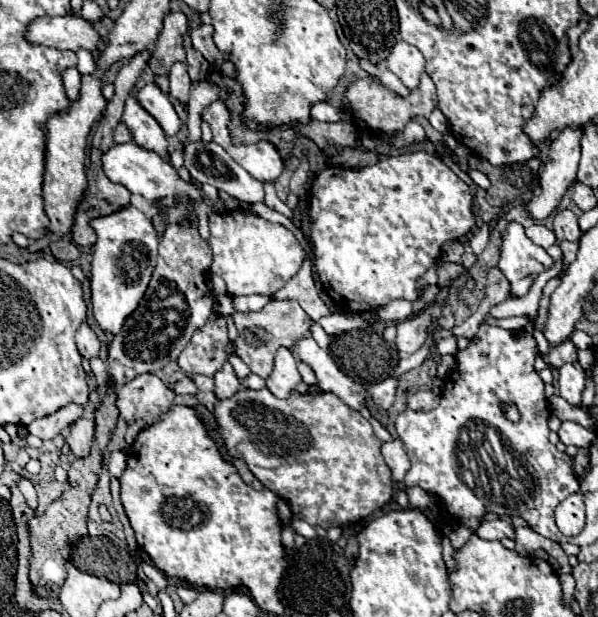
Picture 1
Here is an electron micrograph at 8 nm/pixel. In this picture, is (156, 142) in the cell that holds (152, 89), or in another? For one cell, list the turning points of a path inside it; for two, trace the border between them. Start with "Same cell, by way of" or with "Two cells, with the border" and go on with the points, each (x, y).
Two cells, with the border (134, 93), (137, 102), (158, 121), (160, 127), (162, 127), (167, 138), (170, 140)

